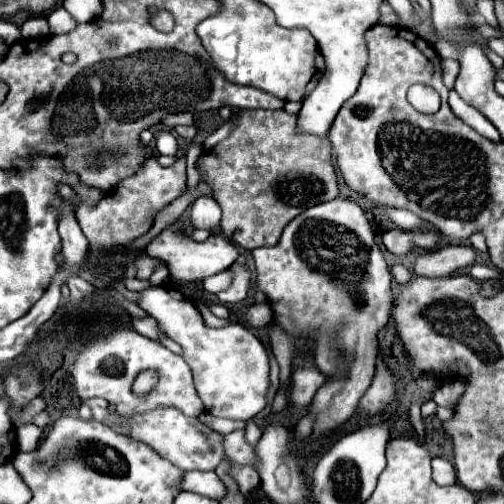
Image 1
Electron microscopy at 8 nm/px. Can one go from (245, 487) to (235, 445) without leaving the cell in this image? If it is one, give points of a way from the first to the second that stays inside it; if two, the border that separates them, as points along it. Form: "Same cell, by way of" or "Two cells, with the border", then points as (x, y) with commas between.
Two cells, with the border (232, 463), (237, 463), (242, 467), (248, 466), (256, 469)

